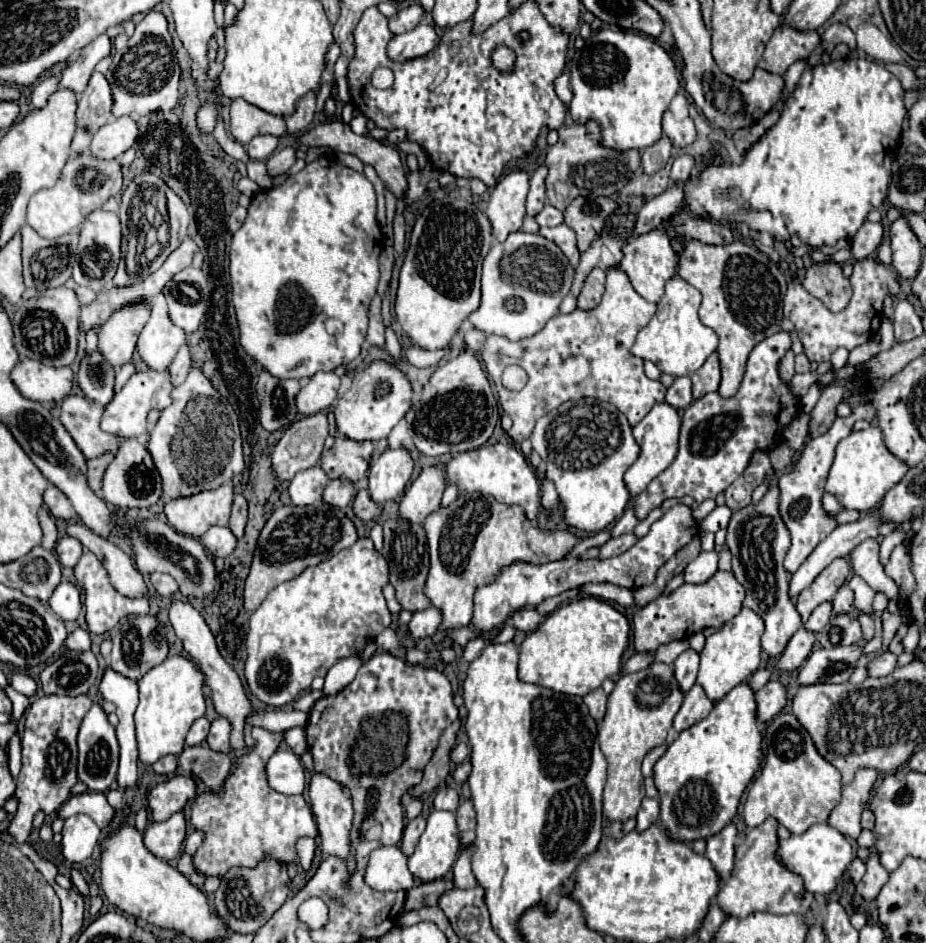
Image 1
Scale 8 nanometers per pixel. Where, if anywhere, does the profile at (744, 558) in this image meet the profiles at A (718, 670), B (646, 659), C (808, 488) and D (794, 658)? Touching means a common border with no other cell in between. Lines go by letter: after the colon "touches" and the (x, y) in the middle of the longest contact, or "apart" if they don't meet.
A: touches (763, 623)
B: apart
C: touches (786, 529)
D: touches (787, 642)

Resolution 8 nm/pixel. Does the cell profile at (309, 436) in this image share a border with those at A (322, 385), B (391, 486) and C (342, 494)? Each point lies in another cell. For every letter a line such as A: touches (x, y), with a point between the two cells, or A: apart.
A: touches (312, 413)
B: apart
C: apart

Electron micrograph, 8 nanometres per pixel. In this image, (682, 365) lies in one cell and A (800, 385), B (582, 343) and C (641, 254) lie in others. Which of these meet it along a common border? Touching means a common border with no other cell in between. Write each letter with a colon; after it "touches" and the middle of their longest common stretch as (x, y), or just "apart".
A: apart
B: touches (637, 334)
C: touches (664, 289)

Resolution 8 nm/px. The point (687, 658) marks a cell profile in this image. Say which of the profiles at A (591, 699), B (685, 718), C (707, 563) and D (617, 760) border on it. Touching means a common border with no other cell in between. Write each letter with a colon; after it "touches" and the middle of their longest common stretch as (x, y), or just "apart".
A: apart
B: touches (689, 688)
C: apart
D: touches (676, 681)

